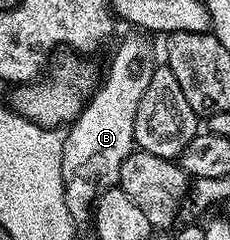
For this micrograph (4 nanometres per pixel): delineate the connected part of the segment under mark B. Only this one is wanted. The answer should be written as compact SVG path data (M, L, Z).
M139 32L131 33L135 34L129 35L116 48L111 67L107 70L107 79L98 83L95 93L78 118L70 123L63 139L65 204L69 204L69 212L79 224L92 217L99 195L118 183L121 164L125 164L132 150L136 149L133 120L137 120L137 104L141 104L145 88L149 88L157 62L151 59L151 42L147 39L150 37Z

